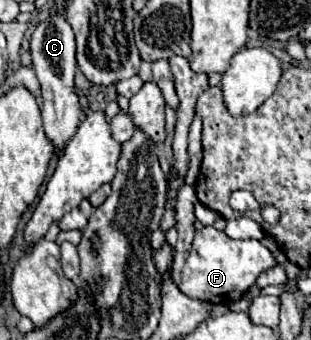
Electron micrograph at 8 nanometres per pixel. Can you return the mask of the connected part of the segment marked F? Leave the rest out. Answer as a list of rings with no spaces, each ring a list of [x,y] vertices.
[[[205,225],[203,229],[195,231],[193,247],[185,261],[179,289],[193,299],[229,305],[241,299],[247,293],[247,289],[255,285],[257,277],[275,265],[277,261],[271,255],[271,251],[263,247],[257,239],[235,241],[235,239],[229,239],[223,231],[217,231],[215,227]]]

